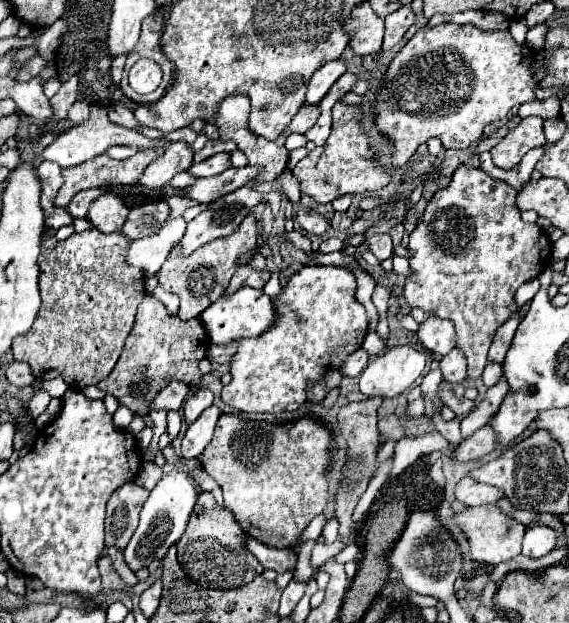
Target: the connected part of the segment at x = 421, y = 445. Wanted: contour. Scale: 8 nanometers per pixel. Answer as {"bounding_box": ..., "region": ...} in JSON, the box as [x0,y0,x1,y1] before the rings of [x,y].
{"bounding_box":[388,433,454,479],"region":[[[424,433],[420,437],[402,437],[392,455],[392,469],[388,479],[396,477],[402,469],[410,467],[420,455],[428,455],[432,451],[444,451],[450,459],[454,457],[454,451],[450,449],[450,443],[440,433]]]}

